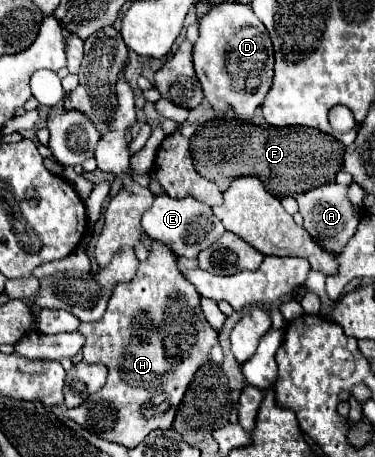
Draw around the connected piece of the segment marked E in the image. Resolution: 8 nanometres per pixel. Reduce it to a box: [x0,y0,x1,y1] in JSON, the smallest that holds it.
[141,193,225,257]

